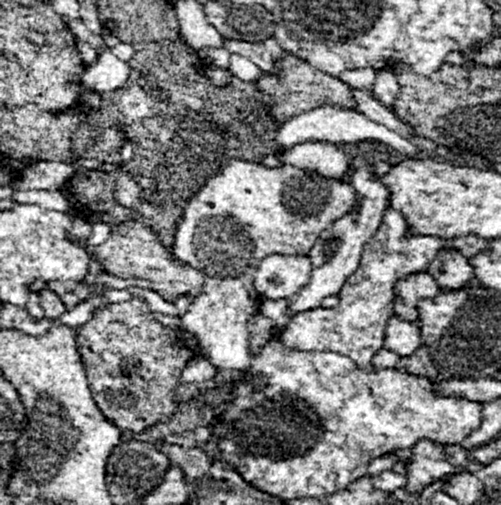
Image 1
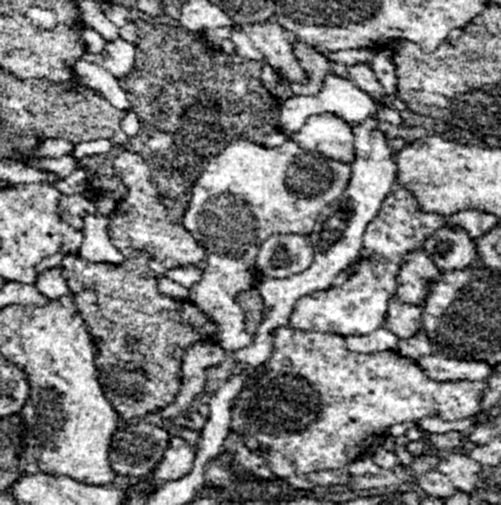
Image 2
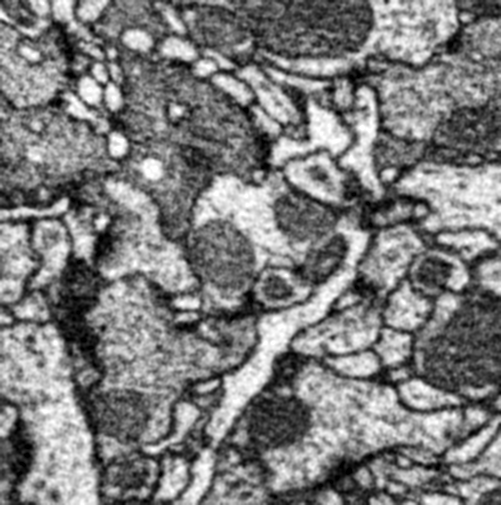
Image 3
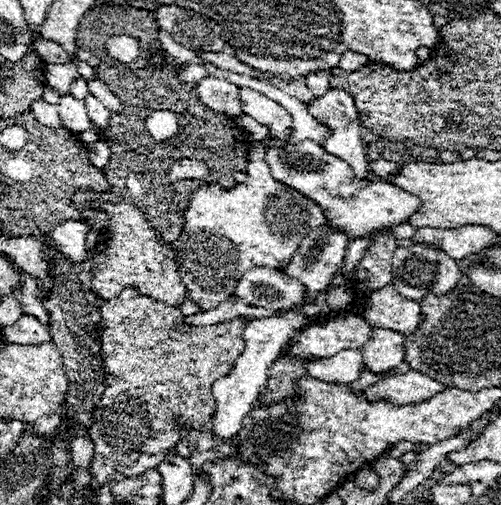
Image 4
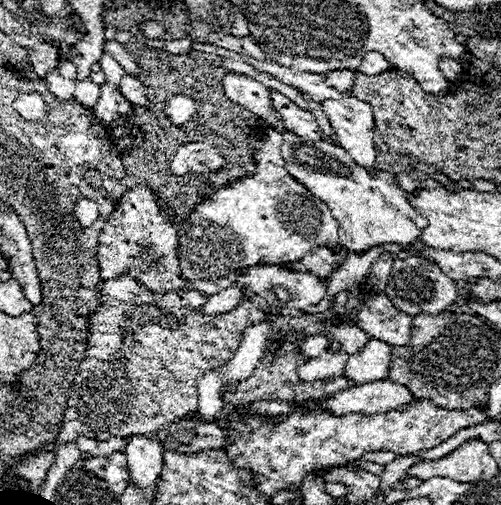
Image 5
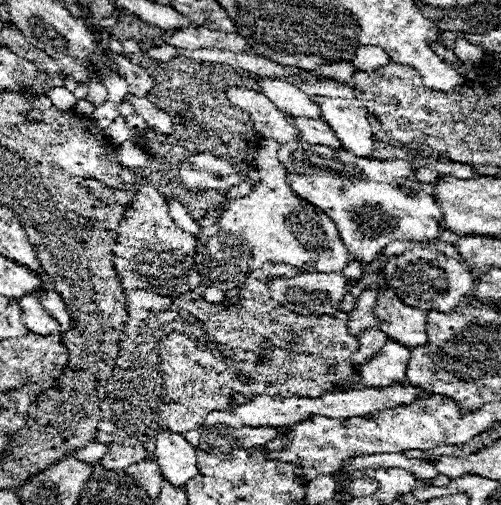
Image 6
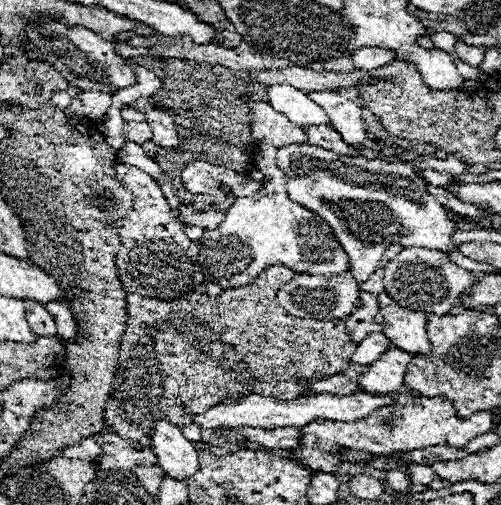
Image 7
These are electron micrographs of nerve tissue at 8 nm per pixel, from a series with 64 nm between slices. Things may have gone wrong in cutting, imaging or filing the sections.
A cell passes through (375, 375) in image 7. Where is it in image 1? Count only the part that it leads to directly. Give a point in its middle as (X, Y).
(402, 338)

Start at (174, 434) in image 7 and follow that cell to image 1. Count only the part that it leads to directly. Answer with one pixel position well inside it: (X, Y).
(174, 493)

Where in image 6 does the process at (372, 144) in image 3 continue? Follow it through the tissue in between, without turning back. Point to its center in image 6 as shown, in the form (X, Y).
(348, 118)

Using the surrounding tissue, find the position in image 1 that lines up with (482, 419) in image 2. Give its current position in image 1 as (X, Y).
(482, 439)

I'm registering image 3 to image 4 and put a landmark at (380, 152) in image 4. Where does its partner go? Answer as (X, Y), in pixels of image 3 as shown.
(397, 157)

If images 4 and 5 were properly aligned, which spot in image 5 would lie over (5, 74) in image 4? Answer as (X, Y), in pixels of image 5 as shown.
(22, 42)

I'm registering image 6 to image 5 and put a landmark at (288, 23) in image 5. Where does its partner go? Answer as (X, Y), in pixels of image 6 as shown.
(282, 23)

